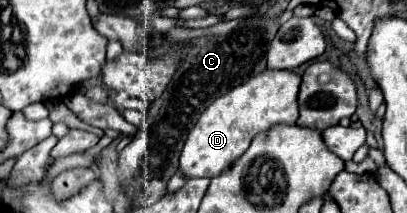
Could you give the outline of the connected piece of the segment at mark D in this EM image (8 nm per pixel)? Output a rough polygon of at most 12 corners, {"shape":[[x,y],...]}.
{"shape":[[263,71],[211,103],[179,157],[219,177],[251,139],[299,117],[295,71]]}

